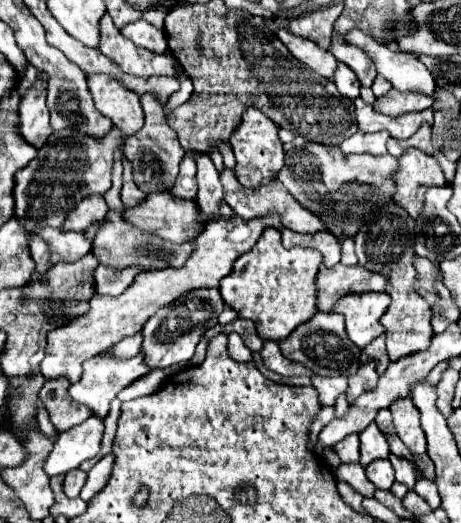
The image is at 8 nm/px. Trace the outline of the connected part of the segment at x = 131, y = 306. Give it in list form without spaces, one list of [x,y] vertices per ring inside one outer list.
[[[267,215],[261,219],[251,219],[245,221],[241,217],[233,217],[231,221],[211,221],[203,229],[203,233],[195,239],[197,241],[197,251],[189,257],[189,261],[181,269],[159,269],[159,271],[143,271],[135,277],[133,285],[117,295],[117,297],[103,297],[95,295],[89,305],[89,313],[83,317],[73,319],[69,325],[53,329],[47,333],[47,347],[45,347],[45,359],[41,361],[41,373],[47,379],[55,377],[69,377],[71,383],[79,381],[83,373],[83,361],[107,351],[111,345],[119,343],[123,337],[135,335],[143,329],[147,319],[159,311],[161,307],[169,305],[171,301],[183,297],[183,293],[189,293],[191,289],[197,287],[217,287],[223,277],[227,277],[233,269],[233,263],[237,257],[247,253],[261,233],[267,227],[279,229],[279,217],[277,215]]]

